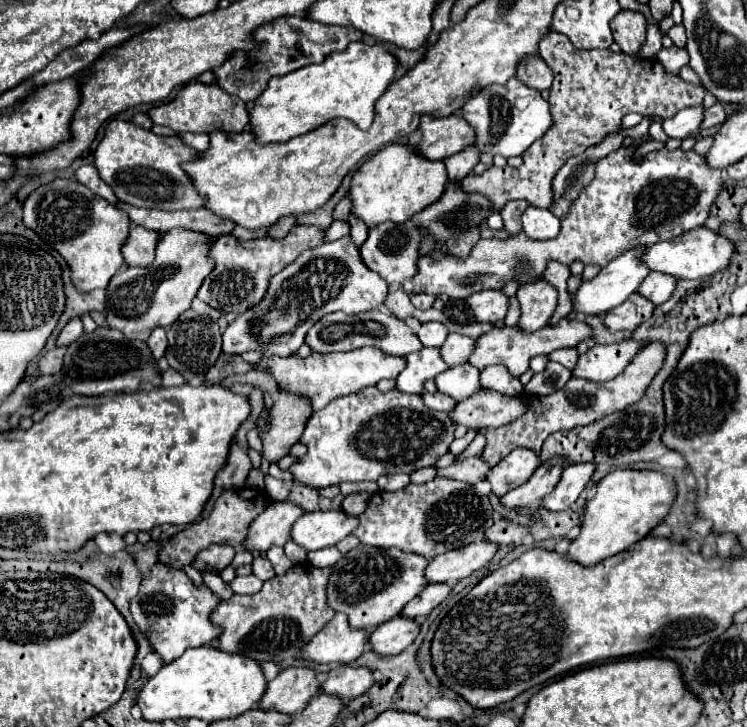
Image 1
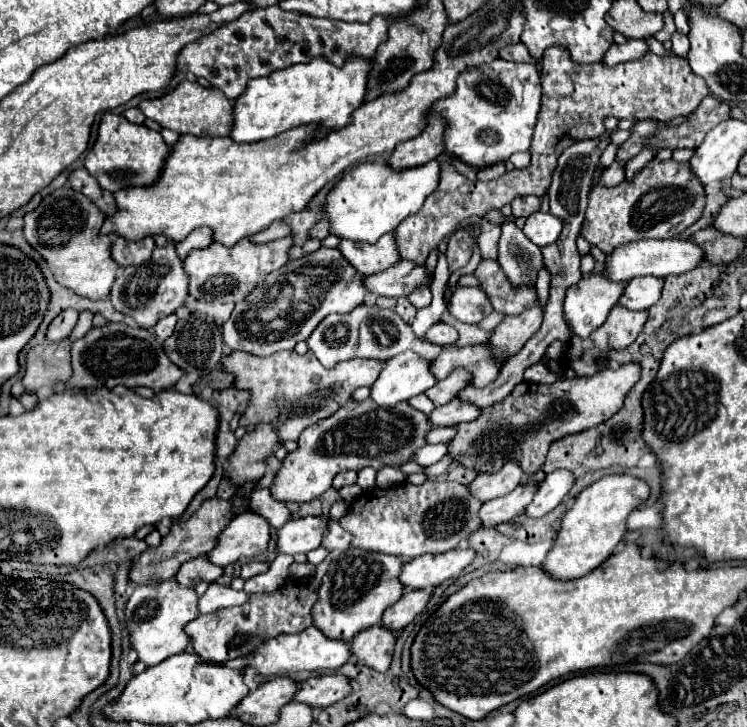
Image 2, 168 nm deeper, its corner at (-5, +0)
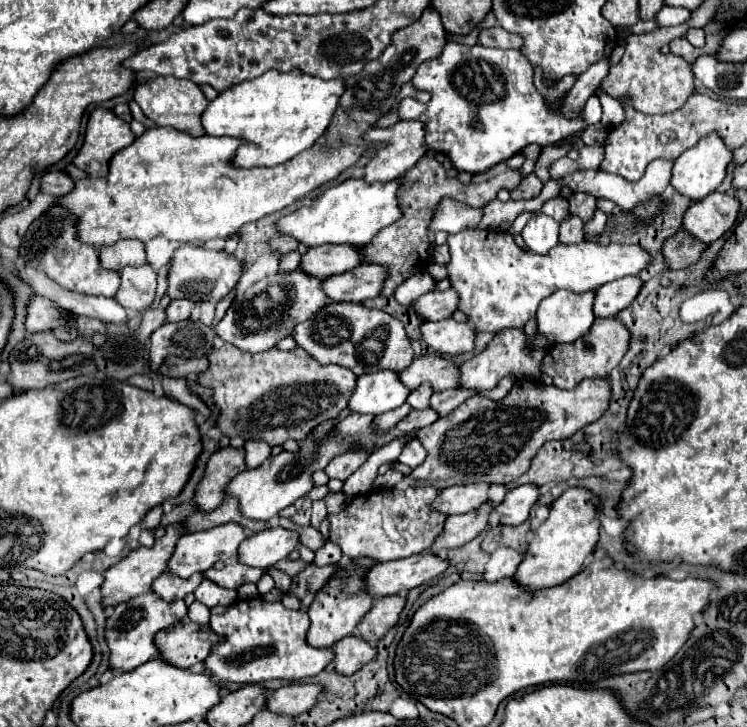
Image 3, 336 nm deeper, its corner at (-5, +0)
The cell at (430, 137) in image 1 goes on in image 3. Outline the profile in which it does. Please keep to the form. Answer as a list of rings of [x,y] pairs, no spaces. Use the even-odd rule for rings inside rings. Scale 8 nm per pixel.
[[[396,122],[390,128],[378,128],[372,126],[370,130],[366,130],[362,134],[364,142],[380,142],[384,144],[382,148],[376,150],[376,154],[366,162],[364,166],[364,174],[362,178],[366,182],[392,182],[396,178],[400,178],[410,166],[414,166],[426,152],[426,142],[424,142],[424,124],[422,122]]]

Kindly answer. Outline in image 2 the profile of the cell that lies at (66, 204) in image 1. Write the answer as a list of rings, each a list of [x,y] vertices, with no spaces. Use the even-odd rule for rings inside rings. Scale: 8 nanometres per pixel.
[[[68,186],[46,196],[36,210],[24,216],[24,236],[48,262],[56,282],[90,300],[108,298],[120,268],[110,254],[112,236],[98,232],[102,228],[102,216],[106,214],[94,202]]]

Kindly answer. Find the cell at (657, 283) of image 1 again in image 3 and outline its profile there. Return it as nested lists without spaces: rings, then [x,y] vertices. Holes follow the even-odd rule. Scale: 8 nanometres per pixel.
[[[626,276],[622,280],[612,280],[610,284],[602,284],[594,298],[594,316],[608,318],[616,316],[620,310],[628,308],[632,300],[638,296],[642,288],[642,280],[638,276]]]

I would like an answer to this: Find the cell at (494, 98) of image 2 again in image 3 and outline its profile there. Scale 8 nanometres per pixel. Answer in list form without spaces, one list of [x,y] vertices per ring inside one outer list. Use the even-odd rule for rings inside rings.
[[[448,42],[438,58],[426,60],[424,64],[418,66],[410,82],[414,90],[426,90],[430,94],[430,102],[422,104],[416,98],[404,98],[398,104],[398,118],[420,120],[426,126],[424,138],[428,148],[446,154],[458,170],[470,174],[490,170],[498,162],[504,162],[514,154],[518,154],[528,144],[554,146],[568,134],[582,132],[586,128],[580,118],[566,120],[544,102],[544,96],[534,86],[534,70],[520,50],[498,50],[480,44],[466,46],[458,42]]]

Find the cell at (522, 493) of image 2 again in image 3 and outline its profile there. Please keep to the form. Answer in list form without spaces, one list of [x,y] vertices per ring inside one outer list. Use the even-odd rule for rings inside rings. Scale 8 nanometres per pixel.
[[[486,502],[474,512],[448,516],[442,536],[438,536],[438,540],[434,540],[434,544],[428,548],[428,552],[438,554],[440,548],[450,550],[450,548],[458,548],[458,546],[474,540],[486,528],[490,512],[492,512],[492,504]]]

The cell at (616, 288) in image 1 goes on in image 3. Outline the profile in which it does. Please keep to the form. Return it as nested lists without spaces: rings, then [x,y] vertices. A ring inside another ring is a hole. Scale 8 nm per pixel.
[[[554,292],[538,306],[538,334],[542,334],[548,344],[574,342],[578,336],[584,336],[594,322],[592,302],[594,292]]]

